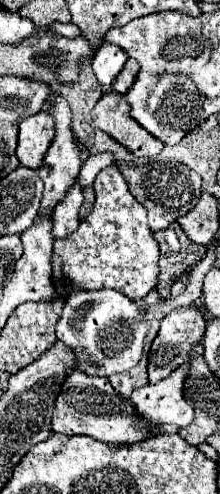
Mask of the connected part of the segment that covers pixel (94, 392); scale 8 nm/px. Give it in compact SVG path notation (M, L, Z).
M82 371L72 373L56 399L54 407L54 421L52 431L64 433L64 435L90 435L94 439L112 443L112 445L132 445L142 443L150 437L164 435L164 433L176 433L178 429L172 425L152 425L144 417L138 415L134 403L116 393L106 377L90 377Z

